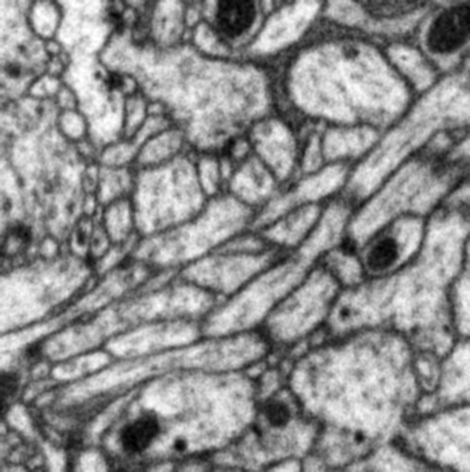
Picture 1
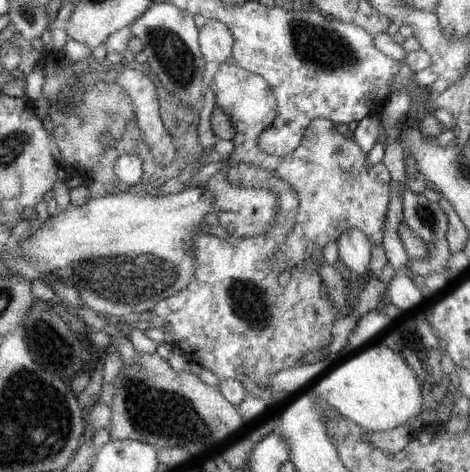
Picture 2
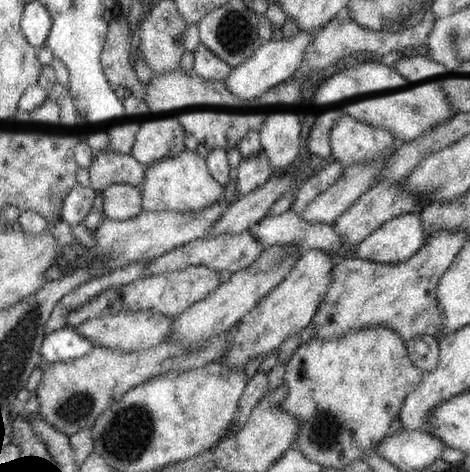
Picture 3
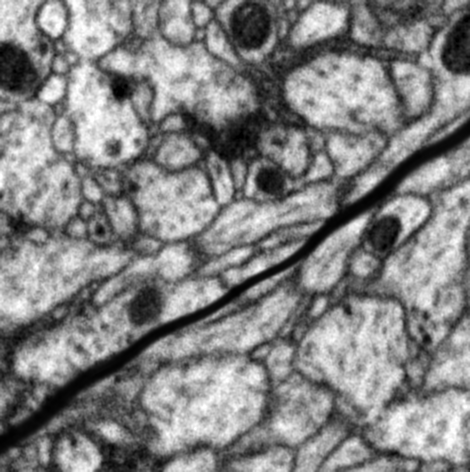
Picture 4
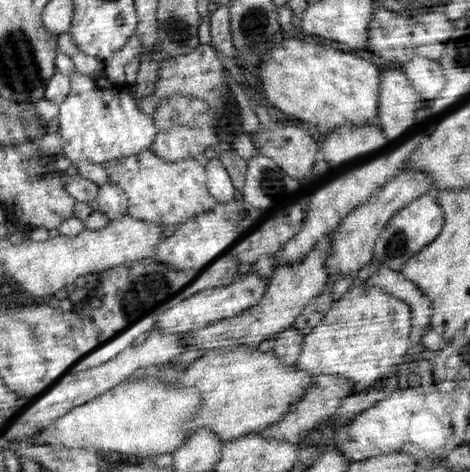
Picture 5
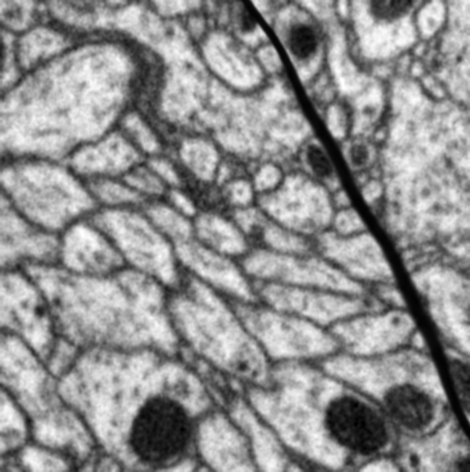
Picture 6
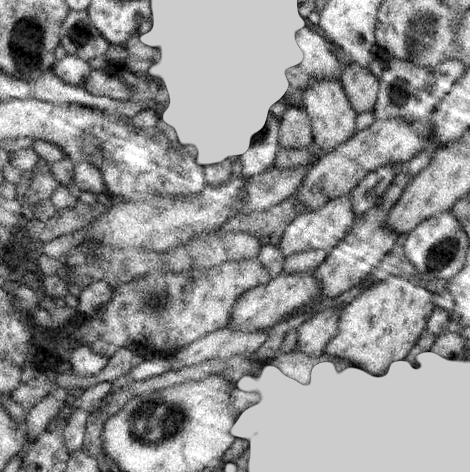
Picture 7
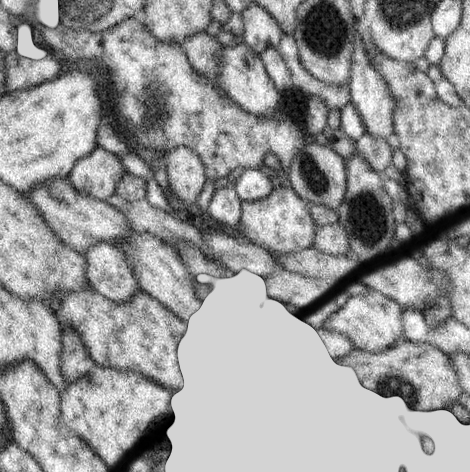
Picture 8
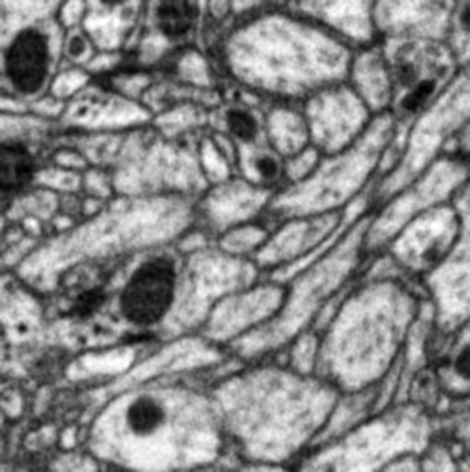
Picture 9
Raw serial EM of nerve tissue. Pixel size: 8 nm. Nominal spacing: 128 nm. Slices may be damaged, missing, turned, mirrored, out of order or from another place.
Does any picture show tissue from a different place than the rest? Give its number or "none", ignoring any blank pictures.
2

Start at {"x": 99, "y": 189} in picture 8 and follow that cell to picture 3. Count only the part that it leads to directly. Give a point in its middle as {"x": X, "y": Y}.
{"x": 350, "y": 142}

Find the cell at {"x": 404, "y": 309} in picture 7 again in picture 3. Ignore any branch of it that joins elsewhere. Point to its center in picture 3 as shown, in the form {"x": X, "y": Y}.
{"x": 347, "y": 391}

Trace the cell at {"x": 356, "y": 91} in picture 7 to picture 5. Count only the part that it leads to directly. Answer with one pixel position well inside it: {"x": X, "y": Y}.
{"x": 398, "y": 103}

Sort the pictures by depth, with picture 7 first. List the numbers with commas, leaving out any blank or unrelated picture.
7, 9, 5, 4, 1, 3, 6, 8

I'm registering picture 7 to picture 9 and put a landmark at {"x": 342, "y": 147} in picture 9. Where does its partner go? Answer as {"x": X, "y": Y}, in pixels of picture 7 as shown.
{"x": 342, "y": 150}

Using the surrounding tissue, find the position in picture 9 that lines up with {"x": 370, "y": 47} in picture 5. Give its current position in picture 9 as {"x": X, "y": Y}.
{"x": 359, "y": 23}

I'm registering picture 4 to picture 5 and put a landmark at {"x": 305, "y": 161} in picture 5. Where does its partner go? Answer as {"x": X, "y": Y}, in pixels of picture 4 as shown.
{"x": 300, "y": 153}

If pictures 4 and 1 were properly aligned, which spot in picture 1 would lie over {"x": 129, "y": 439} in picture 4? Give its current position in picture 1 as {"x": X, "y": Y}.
{"x": 138, "y": 441}

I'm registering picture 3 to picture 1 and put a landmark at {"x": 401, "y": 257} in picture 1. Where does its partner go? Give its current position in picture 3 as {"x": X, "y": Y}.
{"x": 408, "y": 249}

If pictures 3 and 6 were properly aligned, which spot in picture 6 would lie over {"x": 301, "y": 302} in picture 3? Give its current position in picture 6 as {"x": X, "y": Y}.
{"x": 175, "y": 304}

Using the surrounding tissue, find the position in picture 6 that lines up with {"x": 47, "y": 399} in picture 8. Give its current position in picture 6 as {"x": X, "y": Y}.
{"x": 47, "y": 386}

